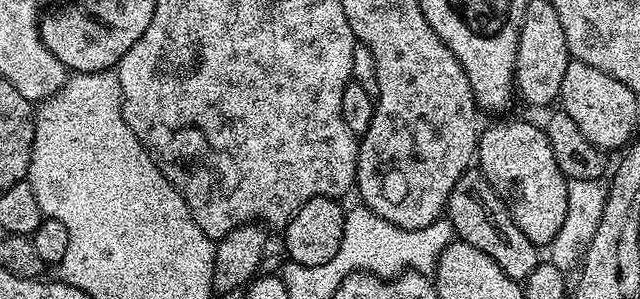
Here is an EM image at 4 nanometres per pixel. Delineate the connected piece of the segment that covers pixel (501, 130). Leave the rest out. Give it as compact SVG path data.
M497 119L494 125L489 125L480 130L477 138L477 156L476 164L479 166L482 175L491 183L491 187L499 195L499 199L503 199L503 203L507 207L507 211L511 215L511 219L515 219L515 227L519 227L519 231L523 231L523 235L527 235L527 239L531 239L531 243L538 247L548 247L555 235L559 233L559 229L563 227L563 221L567 216L567 191L568 180L563 175L563 171L559 171L559 163L555 163L555 155L551 152L551 143L547 139L544 128L540 124L532 125L529 121L501 121L505 119Z

